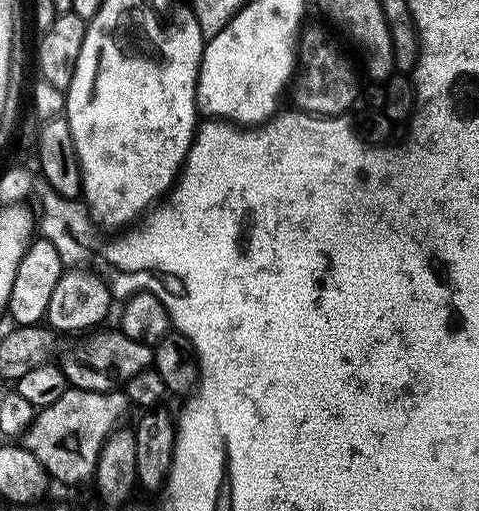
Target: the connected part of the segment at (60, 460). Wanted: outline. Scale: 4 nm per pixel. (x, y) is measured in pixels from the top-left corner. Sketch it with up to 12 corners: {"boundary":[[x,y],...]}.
{"boundary":[[71,386],[20,435],[51,480],[93,480],[125,390]]}

